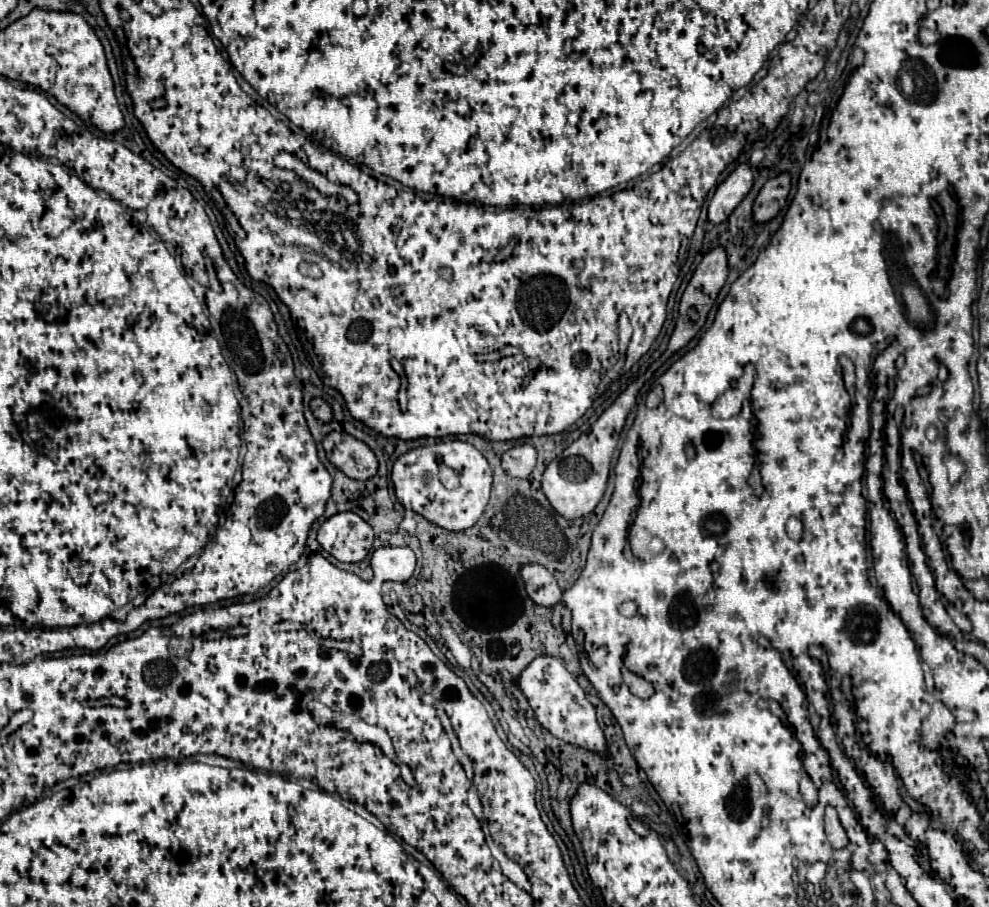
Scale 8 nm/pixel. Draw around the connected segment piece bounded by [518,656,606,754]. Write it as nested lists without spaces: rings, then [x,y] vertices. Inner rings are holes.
[[[538,656],[530,662],[530,666],[520,674],[520,688],[526,694],[532,710],[536,712],[538,722],[550,730],[556,738],[594,750],[598,754],[606,754],[606,740],[598,726],[594,706],[586,700],[584,690],[578,686],[576,678],[564,668],[562,660],[552,656]]]

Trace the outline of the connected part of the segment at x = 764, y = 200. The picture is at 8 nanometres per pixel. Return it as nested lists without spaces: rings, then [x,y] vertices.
[[[782,172],[782,174],[770,178],[754,200],[754,220],[756,222],[772,220],[780,212],[782,200],[786,202],[788,192],[790,192],[790,174],[788,172]]]

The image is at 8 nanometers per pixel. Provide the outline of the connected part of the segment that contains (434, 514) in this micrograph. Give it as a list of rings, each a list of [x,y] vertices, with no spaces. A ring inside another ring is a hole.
[[[450,440],[450,442],[438,442],[414,448],[402,454],[394,464],[392,482],[396,496],[404,508],[422,514],[426,520],[438,524],[440,528],[460,532],[474,526],[488,504],[490,486],[492,486],[492,468],[488,460],[472,444]],[[438,464],[446,464],[452,470],[456,470],[460,478],[458,488],[448,490],[442,486],[438,478]]]

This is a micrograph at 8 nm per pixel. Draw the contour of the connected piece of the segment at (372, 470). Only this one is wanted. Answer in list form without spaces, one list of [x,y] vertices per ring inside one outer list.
[[[330,432],[322,444],[328,460],[348,478],[368,480],[378,472],[376,454],[370,450],[368,444],[356,440],[354,436],[342,432]]]

